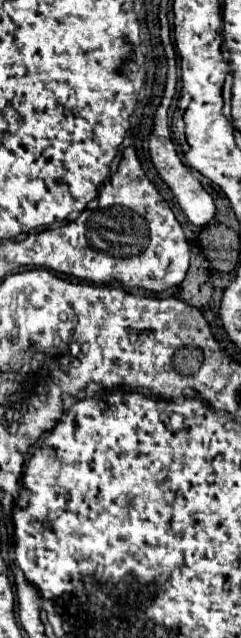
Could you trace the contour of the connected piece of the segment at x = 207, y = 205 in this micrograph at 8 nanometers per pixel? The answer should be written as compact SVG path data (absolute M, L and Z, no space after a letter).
M177 82L165 86L164 94L162 96L161 103L157 108L157 116L155 116L155 130L149 138L149 146L151 146L151 160L157 168L157 172L161 174L161 178L167 182L167 186L173 190L173 194L177 196L179 200L179 206L183 208L183 212L187 214L187 218L195 224L195 226L207 226L213 216L215 216L215 204L213 204L213 198L205 192L205 188L201 186L201 182L187 170L187 166L181 162L179 154L177 154L177 148L172 138L172 132L169 123L168 110L170 108L171 102L175 96Z

